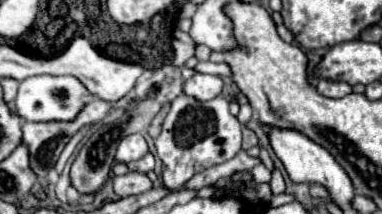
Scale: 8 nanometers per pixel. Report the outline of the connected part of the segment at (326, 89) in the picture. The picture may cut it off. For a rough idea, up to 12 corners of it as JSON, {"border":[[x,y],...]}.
{"border":[[341,81],[317,83],[317,93],[341,99],[351,93],[351,85]]}

